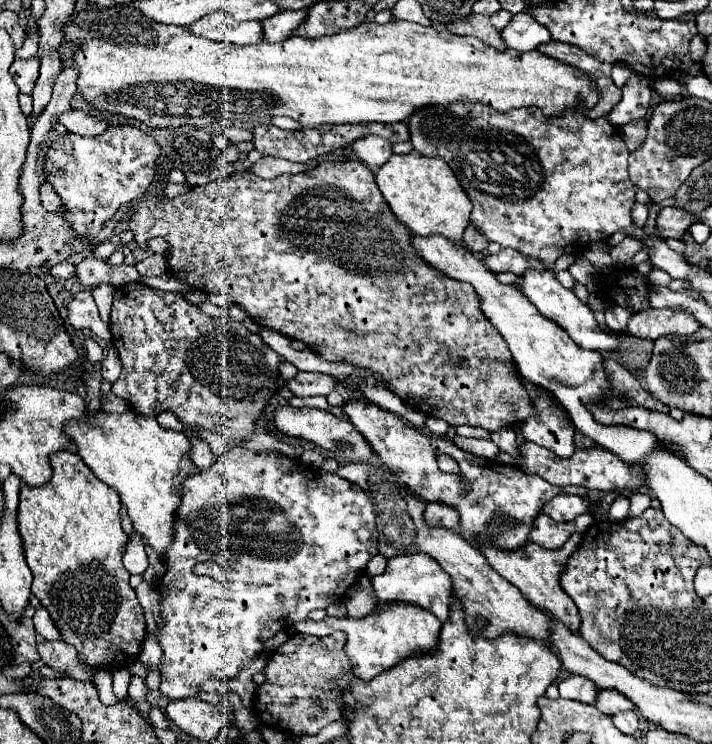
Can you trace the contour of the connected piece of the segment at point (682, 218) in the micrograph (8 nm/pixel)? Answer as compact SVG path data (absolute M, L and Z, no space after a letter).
M662 208L656 218L656 234L660 238L682 238L696 218L680 208Z

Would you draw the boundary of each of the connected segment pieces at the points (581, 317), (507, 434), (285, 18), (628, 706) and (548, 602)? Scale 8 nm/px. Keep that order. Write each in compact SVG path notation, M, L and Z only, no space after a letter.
M528 270L526 274L520 276L520 282L514 284L514 286L542 312L542 316L554 320L560 328L564 328L564 330L568 332L568 336L570 336L578 346L588 348L588 350L600 350L600 352L602 352L602 350L614 350L614 348L618 348L618 338L612 336L612 334L602 332L602 330L598 328L598 322L596 322L592 310L590 310L586 304L582 304L582 302L574 296L572 290L564 288L564 286L554 278L552 272L548 272L548 270L544 270L544 272L540 272L540 270Z
M504 428L502 432L492 432L490 434L490 440L502 450L502 452L508 452L510 456L514 456L516 460L520 458L518 456L518 444L516 444L516 432L512 428Z
M296 10L296 12L278 12L272 18L262 20L262 38L268 42L282 42L292 36L296 26L304 22L306 10Z
M598 690L596 708L608 716L614 716L616 712L634 710L634 704L626 696L620 696L620 692L616 692L616 690L612 690L612 692L610 690Z
M572 534L566 544L558 550L546 550L534 542L528 544L528 548L520 548L518 552L504 552L498 548L488 548L482 546L482 554L488 558L488 564L502 576L506 578L510 584L514 584L524 596L528 596L528 600L532 604L536 604L536 608L552 614L554 618L558 618L560 622L564 622L572 632L580 630L580 614L578 608L574 604L574 600L562 590L558 578L564 570L564 564L568 560L568 556L572 554L572 550L576 550L578 542L580 542L580 534Z

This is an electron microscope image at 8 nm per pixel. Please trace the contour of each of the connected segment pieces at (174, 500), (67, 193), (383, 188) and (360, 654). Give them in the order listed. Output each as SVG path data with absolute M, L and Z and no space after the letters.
M134 410L106 416L96 414L78 422L72 420L66 432L92 472L120 494L134 522L134 530L164 558L174 540L174 514L180 508L182 482L198 472L190 458L192 442L182 432L164 430L156 418L138 416Z
M110 126L106 132L98 136L68 134L52 142L48 148L44 172L46 172L46 180L52 184L52 188L62 200L64 212L60 216L76 232L76 238L92 240L122 204L142 198L142 194L146 192L148 184L154 178L154 162L158 156L160 156L160 146L156 144L156 140L136 126Z
M416 150L408 152L408 154L392 154L390 160L380 166L380 170L376 172L376 184L380 188L380 192L384 194L386 202L390 204L392 212L396 214L396 218L408 226L414 234L418 236L432 236L432 234L442 234L446 236L450 242L454 244L464 244L464 230L468 226L468 218L472 212L472 202L468 198L468 194L464 192L464 188L460 186L460 182L456 180L456 174L452 172L452 168L448 168L448 164L444 164L444 160L440 158L428 158L428 156L420 156Z
M388 604L376 608L364 618L342 618L340 630L348 634L344 652L350 658L352 674L360 680L372 680L380 672L396 666L400 660L436 648L442 622L428 610L412 604Z

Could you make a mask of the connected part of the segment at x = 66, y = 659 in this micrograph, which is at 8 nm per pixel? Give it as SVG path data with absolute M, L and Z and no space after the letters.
M44 640L38 644L38 654L42 662L54 670L66 672L74 680L90 680L94 676L94 670L82 666L78 662L76 650L72 644L64 640Z

